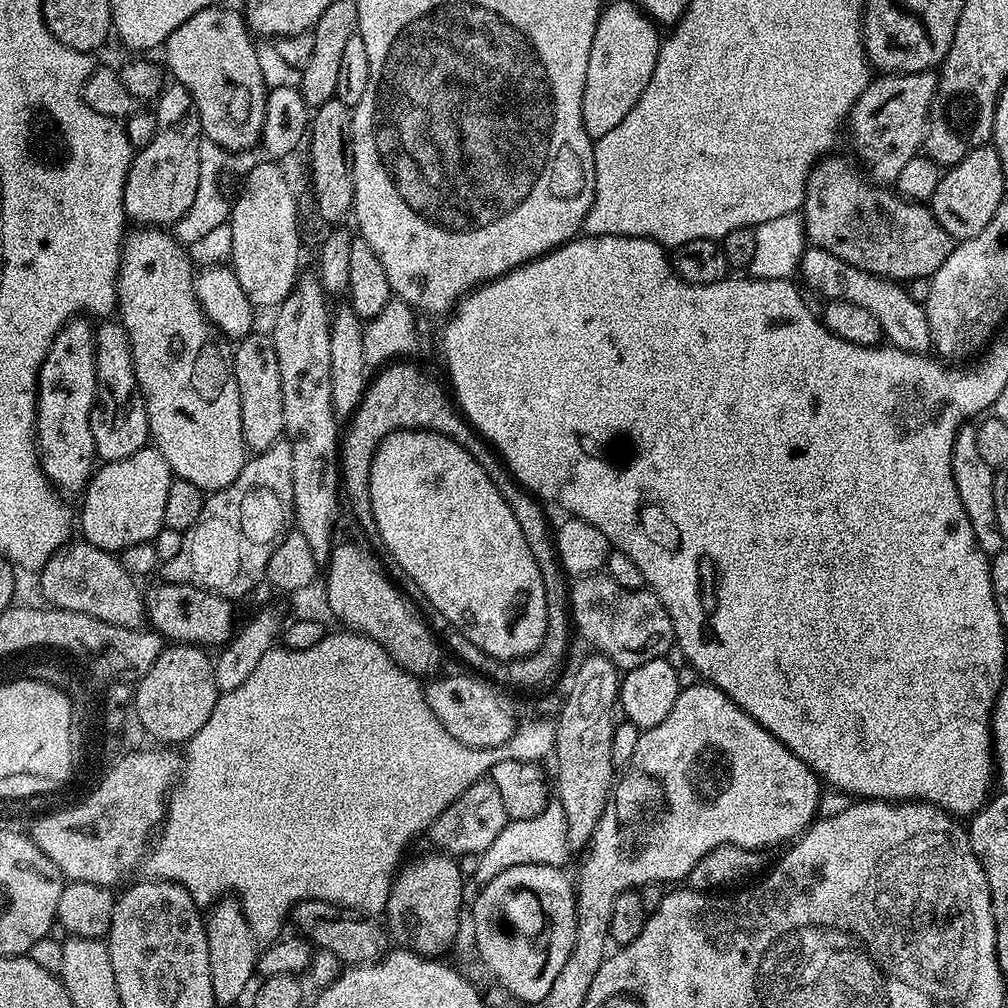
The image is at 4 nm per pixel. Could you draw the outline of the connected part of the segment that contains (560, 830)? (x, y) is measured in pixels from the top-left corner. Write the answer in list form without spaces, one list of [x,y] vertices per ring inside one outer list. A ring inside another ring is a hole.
[[[552,800],[544,807],[541,815],[532,819],[512,820],[508,823],[490,846],[480,853],[478,870],[475,871],[474,878],[479,885],[483,886],[511,866],[538,864],[561,867],[567,854],[570,854],[570,849],[566,838],[565,812],[559,801]]]

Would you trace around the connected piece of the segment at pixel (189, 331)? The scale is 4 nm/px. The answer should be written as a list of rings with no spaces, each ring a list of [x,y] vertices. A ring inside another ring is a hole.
[[[136,226],[125,235],[116,279],[116,307],[119,323],[130,338],[134,374],[146,406],[148,435],[162,458],[166,458],[175,479],[194,482],[194,486],[211,494],[230,486],[242,474],[246,449],[242,438],[242,406],[232,365],[234,348],[229,337],[202,310],[196,296],[196,277],[185,245],[171,231]]]

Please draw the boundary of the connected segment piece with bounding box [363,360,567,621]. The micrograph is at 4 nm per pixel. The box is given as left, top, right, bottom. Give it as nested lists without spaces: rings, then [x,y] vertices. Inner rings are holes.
[[[399,360],[381,367],[369,381],[363,400],[384,400],[384,408],[388,408],[388,412],[392,412],[393,431],[408,428],[416,431],[442,432],[456,444],[462,445],[470,456],[486,470],[487,477],[494,482],[498,492],[506,498],[507,504],[514,510],[518,524],[525,535],[526,544],[529,546],[530,552],[534,554],[534,560],[538,562],[539,569],[542,570],[542,580],[546,586],[547,620],[556,620],[556,612],[560,612],[560,584],[567,581],[567,577],[556,557],[555,541],[552,537],[551,527],[548,528],[546,516],[541,508],[543,505],[537,500],[537,497],[527,489],[521,488],[512,479],[510,471],[500,460],[499,455],[457,410],[447,389],[444,390],[430,373],[410,363],[412,362],[408,360]]]

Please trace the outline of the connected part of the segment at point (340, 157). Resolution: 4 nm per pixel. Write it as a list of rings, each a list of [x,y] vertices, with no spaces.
[[[338,99],[318,106],[310,116],[310,131],[306,137],[306,149],[312,159],[312,192],[316,195],[316,208],[328,226],[340,226],[354,212],[354,158],[352,157],[352,108]]]

